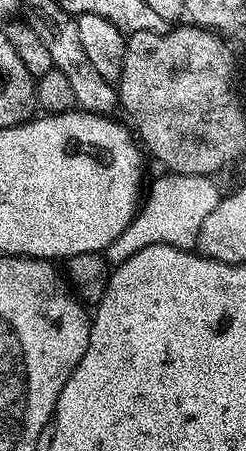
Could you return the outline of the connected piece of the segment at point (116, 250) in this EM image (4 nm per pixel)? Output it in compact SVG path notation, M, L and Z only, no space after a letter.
M163 173L145 194L136 216L128 228L121 232L113 244L107 246L104 257L108 265L119 266L125 260L153 244L164 243L179 249L192 249L199 241L199 234L209 213L217 208L221 191L210 175Z

